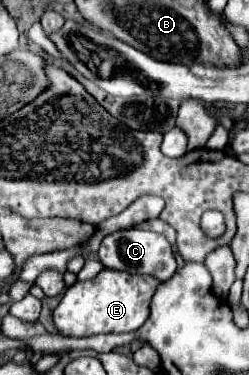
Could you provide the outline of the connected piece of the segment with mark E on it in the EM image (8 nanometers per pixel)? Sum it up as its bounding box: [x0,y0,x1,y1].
[53,269,159,337]

